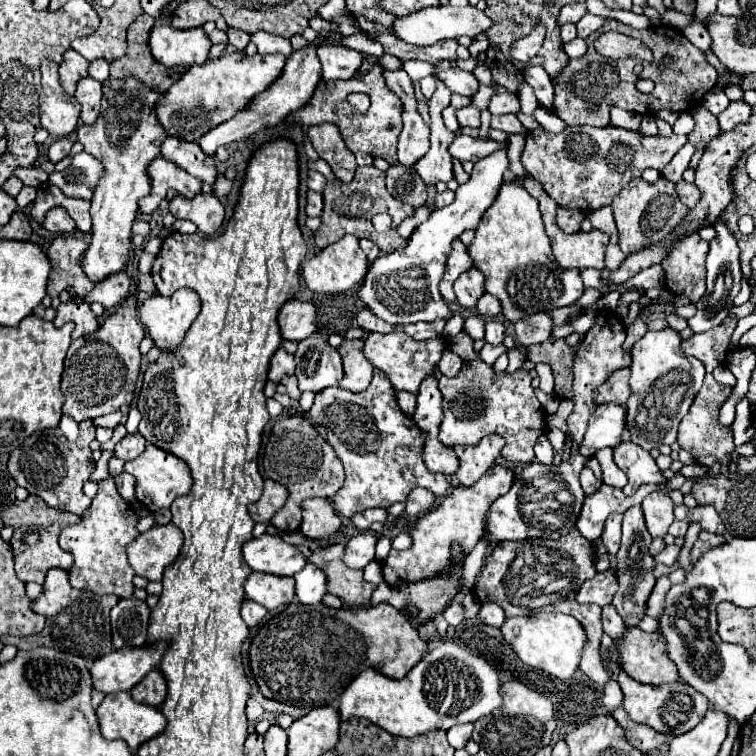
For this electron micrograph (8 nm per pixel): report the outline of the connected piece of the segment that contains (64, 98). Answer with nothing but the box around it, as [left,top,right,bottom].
[39,59,81,137]

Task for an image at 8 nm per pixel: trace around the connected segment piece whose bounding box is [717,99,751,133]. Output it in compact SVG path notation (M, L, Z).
M743 99L739 101L733 101L717 119L719 119L719 125L721 125L721 133L737 127L739 123L745 123L745 119L749 119L749 111L751 111L751 105L745 103Z

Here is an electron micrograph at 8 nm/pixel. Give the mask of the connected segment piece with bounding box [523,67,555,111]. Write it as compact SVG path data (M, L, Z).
M531 67L531 69L525 69L523 75L525 75L527 83L535 89L535 97L537 97L539 105L545 107L547 111L551 111L551 109L553 109L553 99L555 99L551 77L543 71L543 67Z

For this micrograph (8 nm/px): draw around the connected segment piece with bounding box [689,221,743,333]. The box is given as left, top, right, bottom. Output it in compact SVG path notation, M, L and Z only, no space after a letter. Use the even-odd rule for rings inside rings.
M717 221L713 225L717 229L717 237L709 243L709 255L707 255L707 291L697 303L697 315L689 319L689 327L695 333L715 329L721 325L721 321L729 315L729 307L733 307L733 299L741 291L741 263L739 263L739 247L735 237L729 233L729 229L723 225L723 221Z

